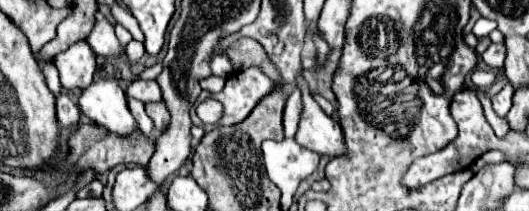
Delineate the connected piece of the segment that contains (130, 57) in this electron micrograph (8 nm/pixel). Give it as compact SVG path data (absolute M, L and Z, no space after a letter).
M132 40L128 46L126 46L126 60L128 60L128 64L136 64L142 56L144 56L144 46L140 44L140 42L136 42L136 40Z

